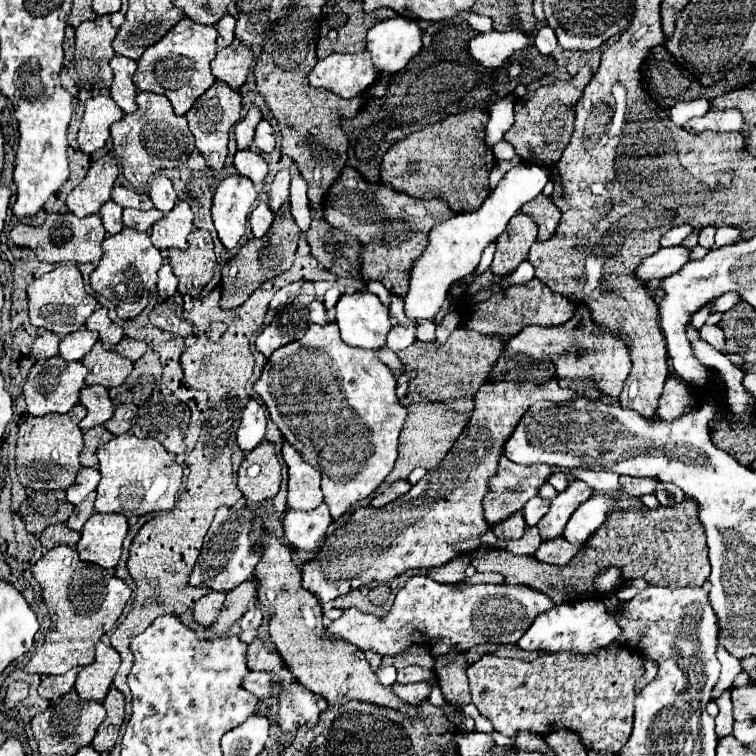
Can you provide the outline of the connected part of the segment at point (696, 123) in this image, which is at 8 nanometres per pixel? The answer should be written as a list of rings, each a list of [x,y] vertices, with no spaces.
[[[711,109],[707,115],[691,119],[685,129],[691,133],[701,131],[743,131],[747,127],[741,111],[737,109]]]

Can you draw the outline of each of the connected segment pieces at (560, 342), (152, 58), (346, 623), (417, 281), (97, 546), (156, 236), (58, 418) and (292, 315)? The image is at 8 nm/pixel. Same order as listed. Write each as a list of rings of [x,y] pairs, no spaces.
[[[585,303],[575,305],[573,317],[559,325],[559,327],[535,327],[535,329],[523,329],[515,337],[511,337],[505,345],[505,359],[515,359],[517,355],[525,355],[529,359],[551,359],[557,377],[587,377],[595,379],[603,395],[611,399],[619,399],[619,393],[623,389],[623,381],[631,371],[631,355],[629,347],[621,339],[619,333],[607,331],[599,323],[593,321],[589,307]]]
[[[183,17],[159,43],[149,47],[145,55],[139,59],[139,67],[135,71],[135,85],[141,91],[161,93],[171,99],[171,105],[177,115],[185,115],[189,107],[201,97],[215,81],[209,63],[217,51],[217,29],[199,25],[189,17]]]
[[[411,577],[397,593],[391,611],[383,619],[357,609],[345,609],[341,619],[327,623],[327,637],[341,637],[357,645],[361,651],[375,651],[379,655],[397,655],[413,643],[431,645],[431,655],[445,655],[449,653],[451,645],[469,651],[479,643],[517,643],[517,639],[531,627],[533,619],[553,607],[555,603],[547,593],[525,585],[445,585],[433,581],[431,577]]]
[[[519,163],[509,173],[505,173],[505,177],[489,193],[489,197],[483,201],[483,205],[477,211],[459,213],[449,221],[435,225],[429,233],[429,245],[425,247],[421,259],[417,259],[411,270],[409,291],[404,297],[407,317],[434,320],[433,317],[447,299],[452,284],[469,275],[479,265],[481,251],[485,249],[485,245],[495,241],[505,231],[515,211],[519,211],[529,199],[537,197],[547,181],[549,175],[543,167]]]
[[[93,513],[77,543],[79,559],[105,569],[117,567],[127,529],[129,523],[123,513]]]
[[[177,201],[175,207],[151,227],[151,243],[157,249],[185,249],[187,235],[193,231],[193,211],[187,201]]]
[[[77,403],[69,413],[49,413],[45,417],[27,417],[19,425],[17,439],[17,477],[23,487],[35,491],[67,489],[73,485],[77,471],[81,469],[79,455],[83,449],[83,431],[79,429],[81,417],[87,409]]]
[[[299,295],[289,305],[285,305],[275,319],[259,333],[255,339],[257,351],[261,351],[265,357],[269,357],[275,349],[301,339],[309,325],[327,325],[327,313],[321,303],[321,299],[313,295]]]

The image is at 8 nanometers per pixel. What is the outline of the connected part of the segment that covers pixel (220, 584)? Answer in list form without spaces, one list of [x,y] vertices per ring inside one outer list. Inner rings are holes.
[[[225,505],[219,507],[213,523],[205,535],[203,549],[197,559],[197,567],[193,567],[189,583],[203,585],[203,587],[209,587],[215,591],[231,591],[233,587],[237,587],[239,583],[249,579],[263,553],[261,543],[251,543],[251,529],[255,525],[263,527],[265,517],[269,517],[269,513],[263,507],[251,507],[251,505],[245,505],[241,509],[233,509],[233,507],[225,507]]]

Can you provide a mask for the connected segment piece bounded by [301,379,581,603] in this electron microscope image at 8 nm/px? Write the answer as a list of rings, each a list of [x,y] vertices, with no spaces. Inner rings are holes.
[[[557,379],[543,385],[531,381],[485,381],[475,393],[475,407],[469,423],[449,449],[445,459],[415,483],[409,493],[381,509],[357,509],[349,523],[337,529],[311,563],[303,565],[303,587],[313,591],[321,603],[329,603],[367,583],[389,583],[407,569],[441,567],[455,557],[469,555],[481,547],[505,549],[513,555],[533,555],[541,543],[537,525],[527,527],[521,539],[497,539],[483,517],[483,499],[489,493],[489,479],[497,473],[505,443],[519,419],[539,399],[565,403],[581,395],[571,387],[559,387]]]

